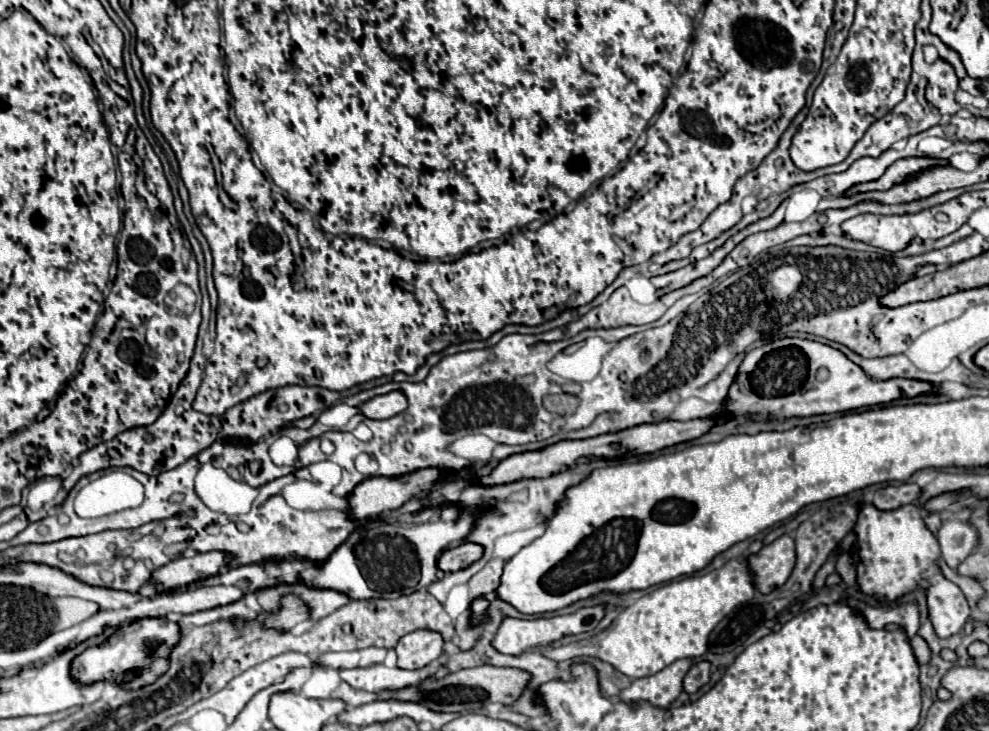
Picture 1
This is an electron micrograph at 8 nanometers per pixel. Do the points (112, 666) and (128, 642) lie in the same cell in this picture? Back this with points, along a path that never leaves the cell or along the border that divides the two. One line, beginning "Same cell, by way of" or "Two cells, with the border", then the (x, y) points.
Same cell, by way of (116, 652)

